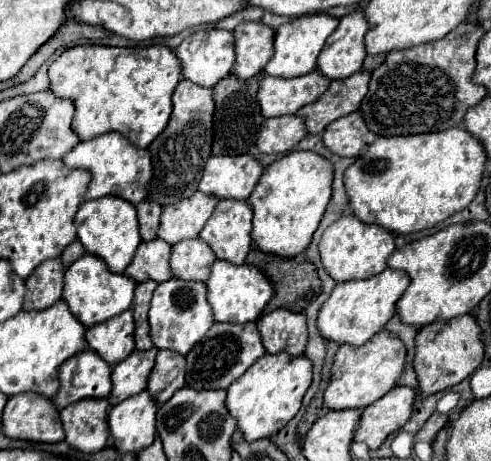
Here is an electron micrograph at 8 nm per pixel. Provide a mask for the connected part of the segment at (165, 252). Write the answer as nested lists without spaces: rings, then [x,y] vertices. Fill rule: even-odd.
[[[162,239],[140,243],[138,251],[136,251],[132,263],[126,267],[124,275],[132,277],[136,283],[142,283],[142,281],[162,283],[162,281],[172,279],[172,271],[168,265],[170,249],[172,247]]]

